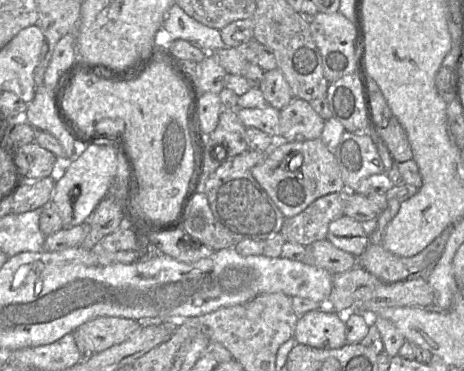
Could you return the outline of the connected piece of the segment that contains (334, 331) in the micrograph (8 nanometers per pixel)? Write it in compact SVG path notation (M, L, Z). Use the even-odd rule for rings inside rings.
M326 306L298 317L293 337L297 343L320 349L336 349L347 343L344 315Z

